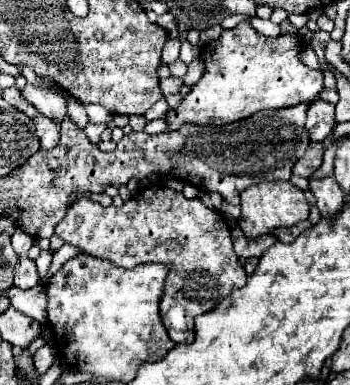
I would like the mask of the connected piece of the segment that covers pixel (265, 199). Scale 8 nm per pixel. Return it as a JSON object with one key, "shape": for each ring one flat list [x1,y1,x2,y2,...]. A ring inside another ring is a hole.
{"shape":[[265,181,251,185,241,191,241,217,239,225,249,241,259,239,261,235,269,235,279,227,291,227,309,217,309,203,301,189,291,185,289,181]]}

